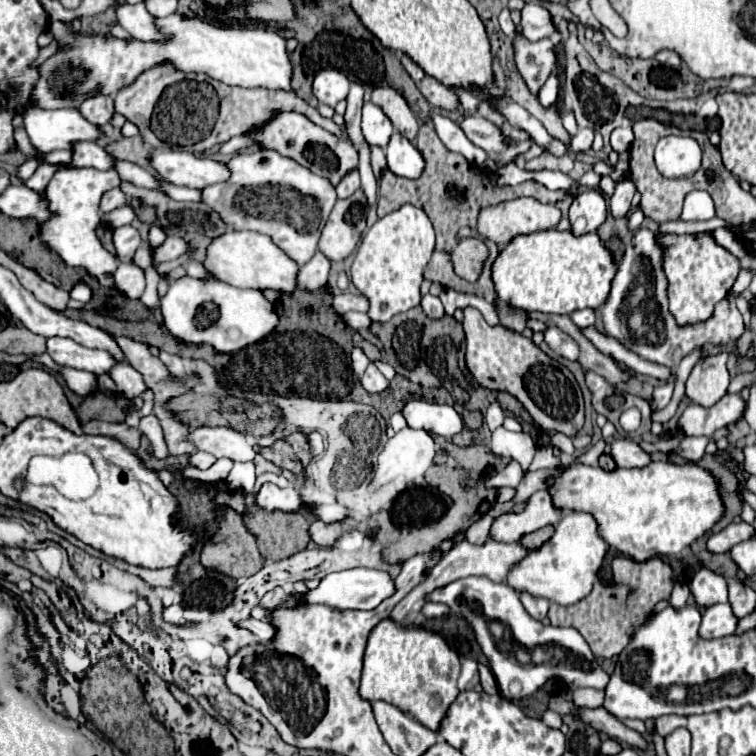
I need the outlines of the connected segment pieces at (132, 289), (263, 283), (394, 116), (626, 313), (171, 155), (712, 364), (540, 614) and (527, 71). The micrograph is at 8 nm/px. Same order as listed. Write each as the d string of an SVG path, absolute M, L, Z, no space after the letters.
M132 261L130 263L120 263L116 273L114 273L116 287L128 297L128 299L140 299L146 283L144 283L144 273L140 267L136 267Z
M230 231L220 235L208 245L204 265L214 277L240 289L274 289L282 293L294 293L298 289L298 263L294 263L294 259L290 259L278 245L274 245L268 235L258 231Z
M376 87L372 91L372 103L378 105L386 117L394 123L394 127L408 139L414 139L418 133L418 119L416 115L410 111L406 99L402 99L402 95L398 95L398 91L394 91L392 87Z
M636 229L632 241L626 245L624 259L618 267L618 273L612 281L612 291L608 301L602 305L602 321L604 331L616 337L624 347L638 353L640 357L666 365L678 367L678 363L694 349L714 345L730 345L744 333L744 319L736 307L732 295L728 295L722 303L716 305L712 319L678 327L674 317L668 311L668 297L666 297L666 277L662 271L662 251L654 241L654 233L650 229Z
M170 147L156 149L150 163L166 181L174 185L202 189L230 179L230 169L226 163L214 161L210 157L196 157L192 153L170 151Z
M720 351L718 355L704 357L702 363L700 361L696 363L686 381L686 395L694 403L702 407L712 407L718 403L718 399L726 395L728 385L732 381L726 361L728 361L728 351Z
M520 593L520 601L524 605L524 609L536 619L536 621L542 621L550 609L550 601L548 599L534 599L534 595L530 593Z
M512 11L512 21L516 25L516 37L514 37L514 61L516 67L528 85L530 93L538 97L540 89L548 81L548 77L556 69L556 53L554 43L546 37L540 41L528 41L522 39L522 31L518 31L520 23L520 11Z

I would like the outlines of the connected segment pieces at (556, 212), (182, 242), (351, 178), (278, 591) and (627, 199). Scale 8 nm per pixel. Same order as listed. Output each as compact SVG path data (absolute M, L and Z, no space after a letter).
M520 197L512 201L504 201L500 205L492 205L488 209L482 209L478 217L478 233L490 241L494 241L498 247L506 247L514 235L530 235L544 229L554 229L560 221L560 209L550 203L540 203L534 197Z
M170 235L166 239L166 243L162 247L158 247L154 251L154 261L156 263L162 263L162 261L172 261L176 257L180 257L182 253L186 253L190 249L190 241L186 241L184 237L176 237L176 235Z
M354 169L354 171L350 171L350 175L344 175L344 177L342 177L342 183L338 183L336 191L338 191L338 197L340 197L340 199L346 199L346 197L350 197L358 187L360 187L360 175L358 175L358 169Z
M276 587L274 591L270 591L270 593L264 595L264 599L260 601L260 605L262 607L276 607L276 605L280 605L284 601L284 597L286 597L284 589L282 587Z
M624 177L620 183L616 183L616 191L610 199L610 213L614 217L624 217L626 211L630 209L634 193L636 193L636 187L630 177Z

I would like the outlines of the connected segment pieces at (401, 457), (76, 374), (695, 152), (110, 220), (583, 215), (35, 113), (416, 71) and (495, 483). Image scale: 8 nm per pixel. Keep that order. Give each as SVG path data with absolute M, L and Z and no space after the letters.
M406 427L398 431L388 443L382 447L376 465L376 477L370 489L378 489L380 485L396 479L412 481L424 477L424 473L432 467L436 455L436 443L430 433Z
M68 367L62 369L60 373L62 373L64 381L68 383L68 387L70 387L74 393L86 397L86 395L90 395L90 393L96 391L96 375L94 375L94 373L78 371L78 369L68 369Z
M668 135L658 141L656 167L664 177L690 177L702 159L700 145L692 137Z
M126 203L120 211L110 211L110 213L106 213L102 219L104 219L104 225L108 225L108 227L122 227L122 225L132 223L134 217L136 217L136 215L134 215L134 209Z
M598 189L582 191L570 205L570 223L574 235L586 235L596 231L606 221L608 209Z
M28 107L24 111L24 127L32 145L42 153L58 149L72 151L76 143L98 141L104 131L82 117L78 109L40 109Z
M402 55L402 57L400 57L400 61L402 61L404 69L408 71L408 75L410 75L410 77L412 77L416 83L420 83L420 81L424 79L424 71L422 71L422 69L420 69L416 63L412 63L412 61L410 61L406 55Z
M510 461L504 471L500 471L496 476L486 479L484 485L486 487L496 487L496 489L500 489L500 487L516 487L522 477L524 477L524 471L520 469L520 465L516 461Z

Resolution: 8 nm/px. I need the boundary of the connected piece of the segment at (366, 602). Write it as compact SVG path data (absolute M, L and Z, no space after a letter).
M348 569L348 571L338 571L326 575L320 585L314 591L308 591L304 601L308 603L324 603L334 609L358 609L358 611L372 611L378 607L384 599L394 595L394 579L386 571L376 571L376 569Z

